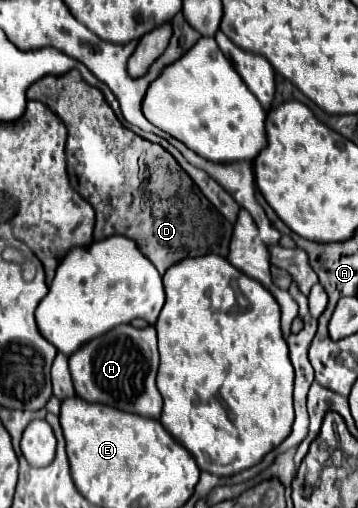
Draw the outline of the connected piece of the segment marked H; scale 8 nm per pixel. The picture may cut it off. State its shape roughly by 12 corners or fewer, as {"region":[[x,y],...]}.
{"region":[[153,325],[69,357],[79,397],[159,419]]}

